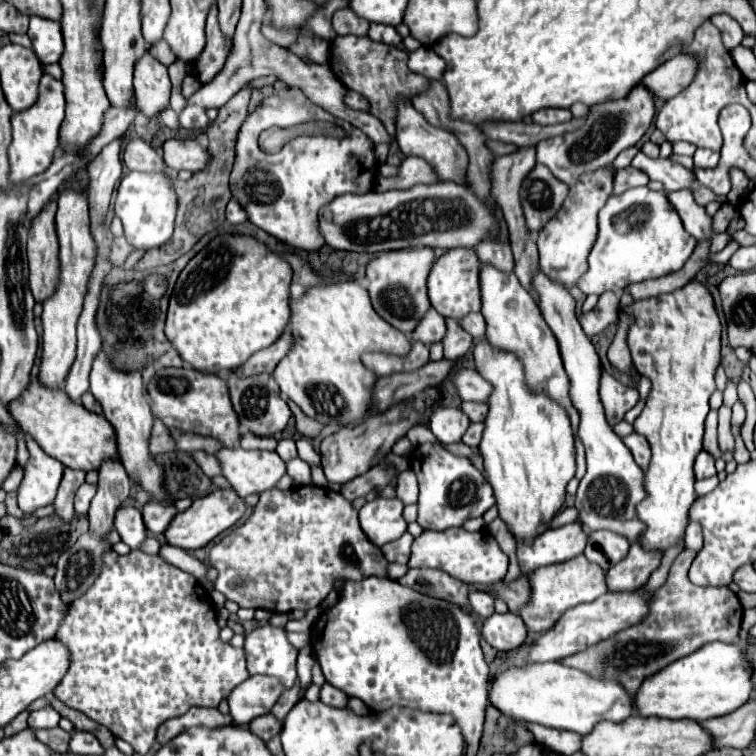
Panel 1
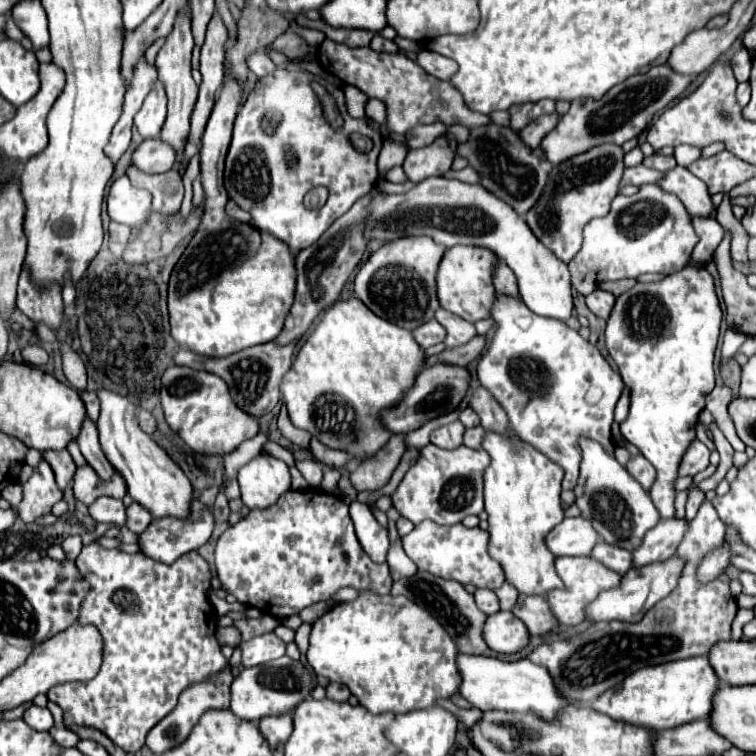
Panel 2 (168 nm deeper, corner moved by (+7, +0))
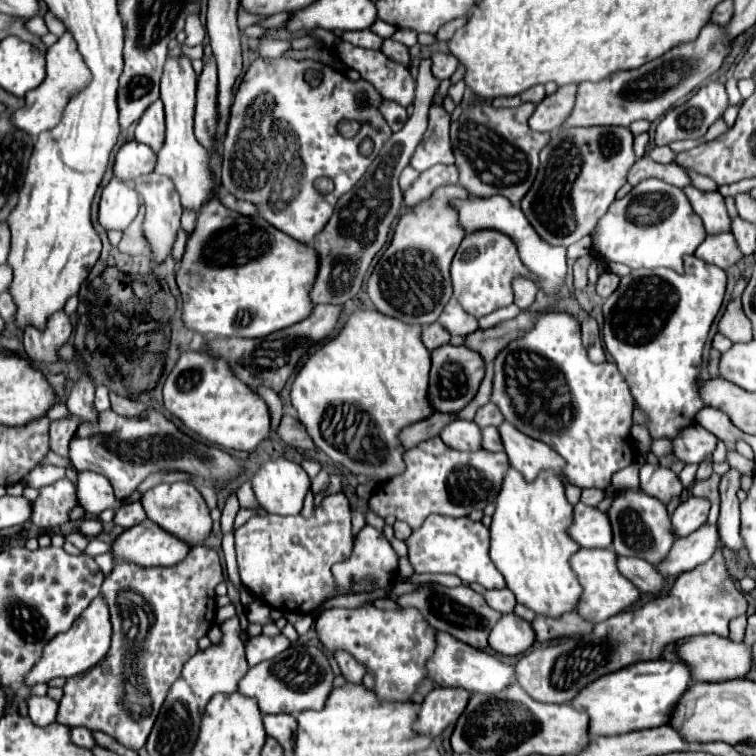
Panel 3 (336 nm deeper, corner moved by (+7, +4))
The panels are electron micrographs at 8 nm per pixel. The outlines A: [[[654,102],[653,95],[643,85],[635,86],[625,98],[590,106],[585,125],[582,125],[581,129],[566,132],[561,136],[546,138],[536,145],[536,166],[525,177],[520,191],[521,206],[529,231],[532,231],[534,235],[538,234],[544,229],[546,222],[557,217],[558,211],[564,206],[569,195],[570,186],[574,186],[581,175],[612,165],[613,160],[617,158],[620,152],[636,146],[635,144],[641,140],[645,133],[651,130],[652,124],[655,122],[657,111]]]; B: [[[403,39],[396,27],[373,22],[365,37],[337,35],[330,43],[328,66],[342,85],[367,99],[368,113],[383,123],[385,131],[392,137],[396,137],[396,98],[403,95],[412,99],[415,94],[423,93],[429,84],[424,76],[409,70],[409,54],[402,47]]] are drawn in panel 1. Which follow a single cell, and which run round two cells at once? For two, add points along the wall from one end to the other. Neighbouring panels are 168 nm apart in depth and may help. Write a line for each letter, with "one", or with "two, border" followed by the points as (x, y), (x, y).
A: two, border (536, 164), (541, 163), (569, 186)
B: two, border (366, 36), (373, 40), (401, 47)

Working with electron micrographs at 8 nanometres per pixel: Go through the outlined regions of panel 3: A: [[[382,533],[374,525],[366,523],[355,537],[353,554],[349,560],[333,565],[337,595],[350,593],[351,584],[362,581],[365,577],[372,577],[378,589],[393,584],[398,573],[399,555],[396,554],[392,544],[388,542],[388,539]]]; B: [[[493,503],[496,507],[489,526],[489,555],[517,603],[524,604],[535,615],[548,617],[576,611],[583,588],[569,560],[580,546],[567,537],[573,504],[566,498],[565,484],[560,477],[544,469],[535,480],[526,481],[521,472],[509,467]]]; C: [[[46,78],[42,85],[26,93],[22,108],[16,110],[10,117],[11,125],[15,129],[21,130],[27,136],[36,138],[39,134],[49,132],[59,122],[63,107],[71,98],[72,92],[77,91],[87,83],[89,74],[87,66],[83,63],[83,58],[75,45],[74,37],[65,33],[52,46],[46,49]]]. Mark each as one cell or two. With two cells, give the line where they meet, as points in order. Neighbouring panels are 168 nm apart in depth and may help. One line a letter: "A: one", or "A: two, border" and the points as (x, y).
A: one
B: one
C: one

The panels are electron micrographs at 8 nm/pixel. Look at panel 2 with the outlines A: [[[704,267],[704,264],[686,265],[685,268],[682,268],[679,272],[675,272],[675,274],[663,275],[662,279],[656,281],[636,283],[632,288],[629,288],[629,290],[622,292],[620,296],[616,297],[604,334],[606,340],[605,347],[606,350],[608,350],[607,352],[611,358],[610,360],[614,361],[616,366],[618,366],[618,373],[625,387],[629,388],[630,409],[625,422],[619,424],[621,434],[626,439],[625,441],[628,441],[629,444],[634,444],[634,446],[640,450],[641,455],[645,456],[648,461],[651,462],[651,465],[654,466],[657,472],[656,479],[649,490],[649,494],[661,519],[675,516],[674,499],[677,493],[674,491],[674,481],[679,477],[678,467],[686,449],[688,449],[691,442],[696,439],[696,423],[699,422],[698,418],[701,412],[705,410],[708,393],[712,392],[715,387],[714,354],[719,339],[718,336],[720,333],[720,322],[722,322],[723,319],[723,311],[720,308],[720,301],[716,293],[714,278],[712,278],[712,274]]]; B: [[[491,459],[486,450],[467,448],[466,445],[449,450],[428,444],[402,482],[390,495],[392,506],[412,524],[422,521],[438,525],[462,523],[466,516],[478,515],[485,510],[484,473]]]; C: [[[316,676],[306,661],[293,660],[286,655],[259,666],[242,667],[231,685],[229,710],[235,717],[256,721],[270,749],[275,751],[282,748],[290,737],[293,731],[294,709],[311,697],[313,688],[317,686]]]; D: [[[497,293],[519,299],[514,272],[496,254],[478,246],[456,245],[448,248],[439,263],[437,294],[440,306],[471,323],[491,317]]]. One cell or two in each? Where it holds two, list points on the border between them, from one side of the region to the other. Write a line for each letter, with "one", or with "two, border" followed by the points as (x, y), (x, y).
A: one
B: one
C: two, border (291, 716), (285, 712), (279, 715), (268, 715), (262, 717), (258, 722)
D: two, border (499, 261), (494, 265), (492, 275), (492, 283), (496, 293)

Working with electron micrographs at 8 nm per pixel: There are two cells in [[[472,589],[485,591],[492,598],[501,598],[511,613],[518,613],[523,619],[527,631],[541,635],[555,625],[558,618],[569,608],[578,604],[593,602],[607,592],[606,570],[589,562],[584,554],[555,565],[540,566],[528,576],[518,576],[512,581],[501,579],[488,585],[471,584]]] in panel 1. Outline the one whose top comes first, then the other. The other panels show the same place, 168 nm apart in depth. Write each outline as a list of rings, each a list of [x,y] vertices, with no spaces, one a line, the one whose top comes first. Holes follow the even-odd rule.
[[[584,554],[555,565],[540,566],[529,575],[529,583],[530,598],[518,608],[518,616],[523,619],[527,631],[537,635],[552,628],[567,609],[593,602],[607,592],[606,570],[589,562]]]
[[[518,576],[512,581],[501,579],[488,585],[471,584],[472,589],[485,591],[492,598],[501,598],[509,607],[511,613],[518,613],[518,608],[524,606],[530,598],[530,583],[528,576]]]

